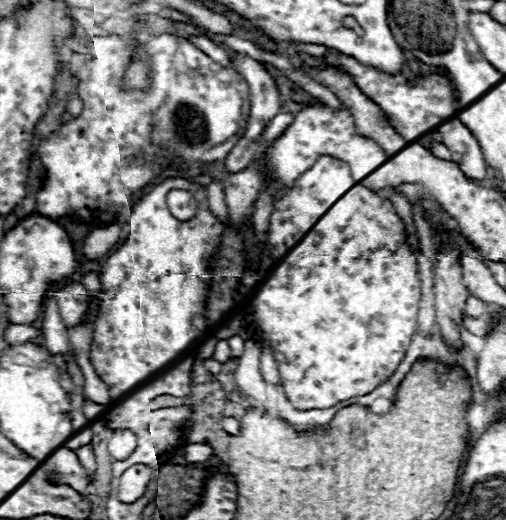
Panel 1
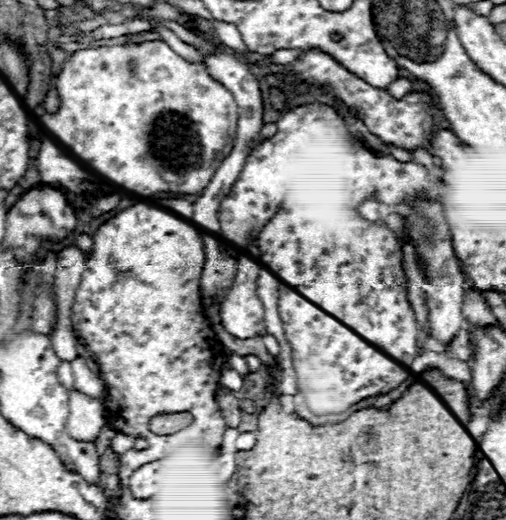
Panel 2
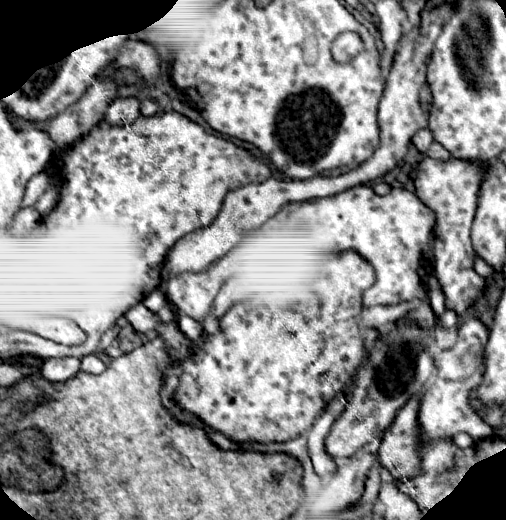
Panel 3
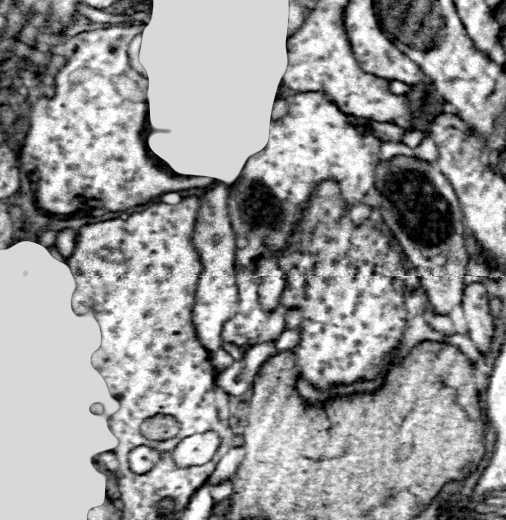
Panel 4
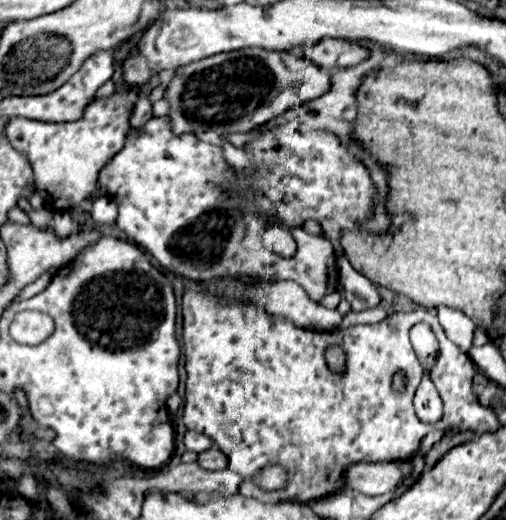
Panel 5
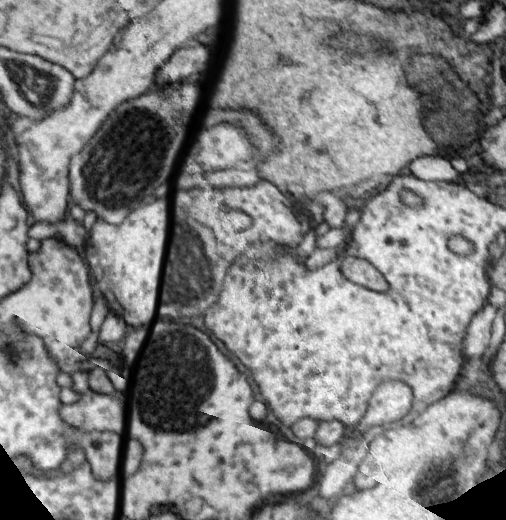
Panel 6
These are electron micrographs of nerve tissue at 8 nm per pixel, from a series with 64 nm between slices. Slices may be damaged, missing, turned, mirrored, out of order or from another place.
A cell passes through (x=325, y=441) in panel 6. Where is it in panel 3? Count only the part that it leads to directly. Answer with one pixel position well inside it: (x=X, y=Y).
(x=125, y=112)

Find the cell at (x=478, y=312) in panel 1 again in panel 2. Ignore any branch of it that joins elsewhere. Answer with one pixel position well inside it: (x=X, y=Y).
(x=460, y=348)

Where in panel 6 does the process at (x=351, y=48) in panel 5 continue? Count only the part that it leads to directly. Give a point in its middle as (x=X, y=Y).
(x=180, y=66)

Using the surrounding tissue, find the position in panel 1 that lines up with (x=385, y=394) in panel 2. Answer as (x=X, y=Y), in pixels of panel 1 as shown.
(x=370, y=383)

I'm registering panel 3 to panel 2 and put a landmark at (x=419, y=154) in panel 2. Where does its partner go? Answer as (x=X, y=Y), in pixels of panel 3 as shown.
(x=447, y=325)

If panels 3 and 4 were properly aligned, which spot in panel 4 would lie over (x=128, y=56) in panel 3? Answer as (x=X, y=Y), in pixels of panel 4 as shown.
(x=15, y=232)

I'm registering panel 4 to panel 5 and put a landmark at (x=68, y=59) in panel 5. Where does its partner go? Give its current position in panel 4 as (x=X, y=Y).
(x=417, y=41)

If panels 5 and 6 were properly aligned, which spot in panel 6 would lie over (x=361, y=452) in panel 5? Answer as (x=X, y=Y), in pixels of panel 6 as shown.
(x=442, y=324)

